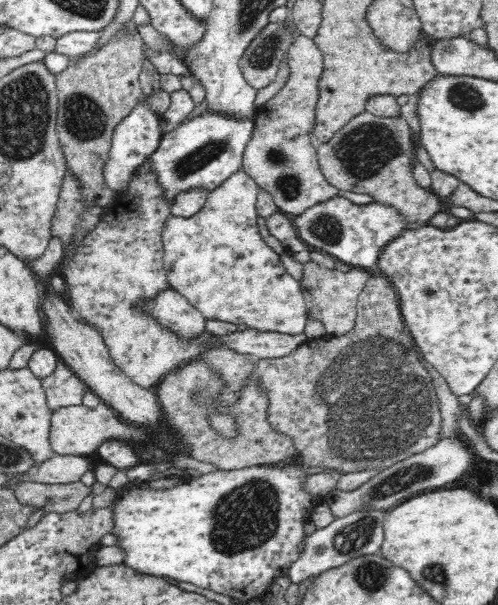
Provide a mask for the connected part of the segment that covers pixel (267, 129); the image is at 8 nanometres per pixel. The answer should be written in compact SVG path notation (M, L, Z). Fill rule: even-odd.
M297 33L294 41L288 46L285 56L289 65L288 78L276 95L256 108L253 134L244 148L240 170L248 174L258 184L260 190L264 190L273 197L279 212L296 217L310 206L337 196L338 188L327 182L320 169L317 150L322 143L314 135L319 80L323 76L325 61L323 53L312 38Z

